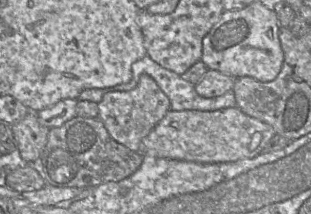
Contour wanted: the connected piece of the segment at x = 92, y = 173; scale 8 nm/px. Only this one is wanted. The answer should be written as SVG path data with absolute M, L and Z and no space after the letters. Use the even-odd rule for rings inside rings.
M74 117L60 127L49 129L47 143L40 158L33 164L46 184L56 187L89 187L118 182L135 173L143 162L139 151L132 151L115 141L99 118Z

